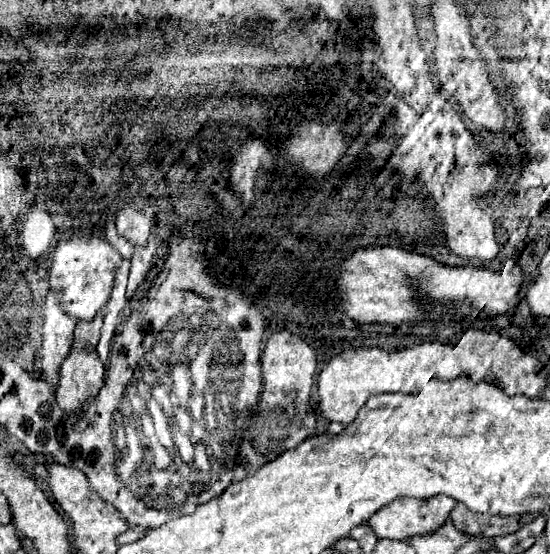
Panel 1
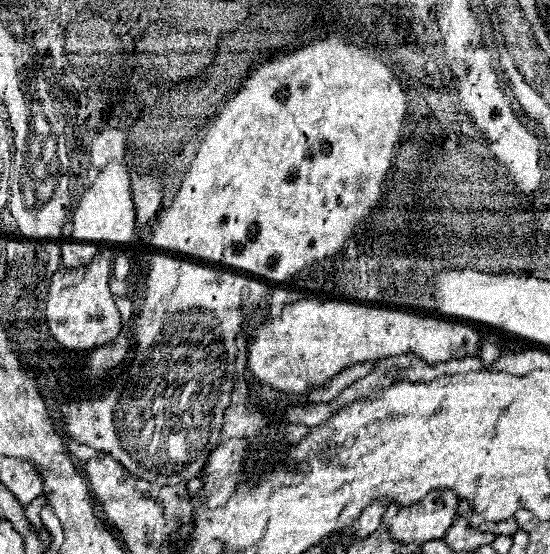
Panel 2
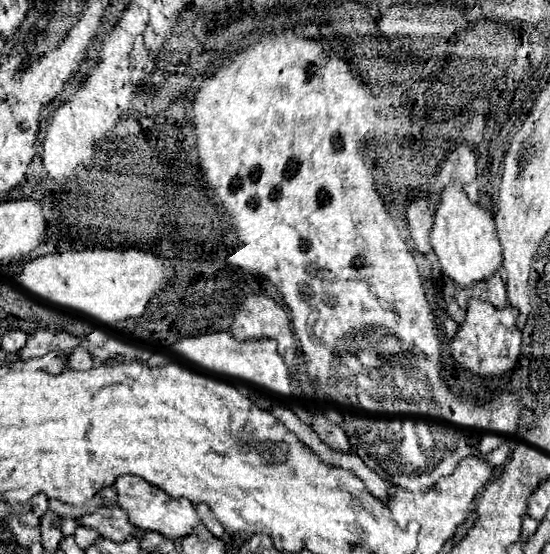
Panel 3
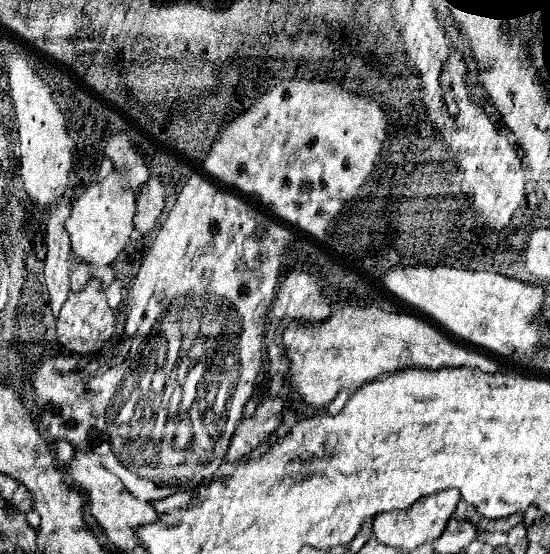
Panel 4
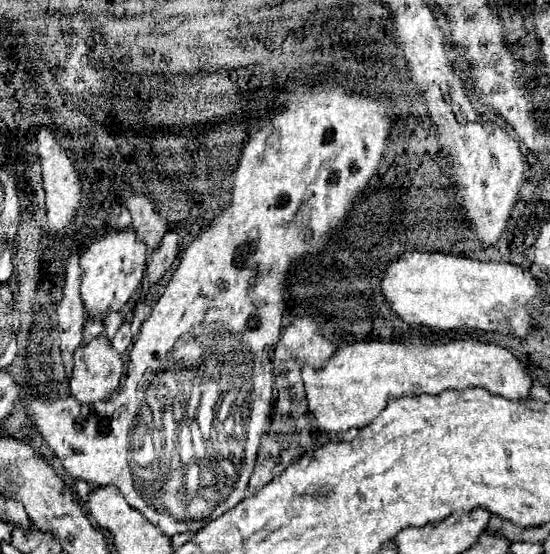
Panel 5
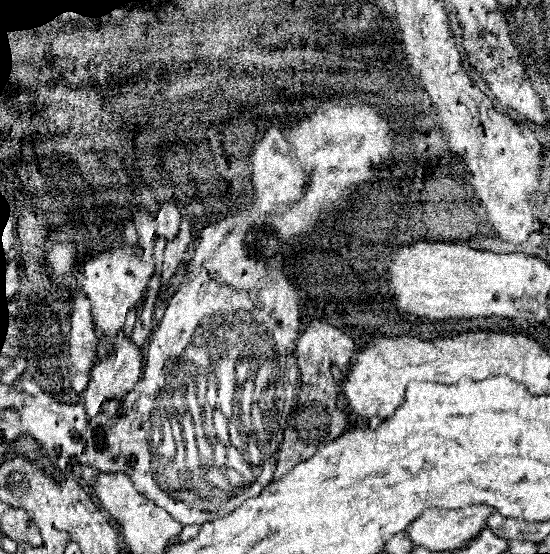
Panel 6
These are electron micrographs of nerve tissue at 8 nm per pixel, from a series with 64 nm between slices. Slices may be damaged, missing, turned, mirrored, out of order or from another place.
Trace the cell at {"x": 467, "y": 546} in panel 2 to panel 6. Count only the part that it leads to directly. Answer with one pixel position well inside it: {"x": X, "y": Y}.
{"x": 481, "y": 551}

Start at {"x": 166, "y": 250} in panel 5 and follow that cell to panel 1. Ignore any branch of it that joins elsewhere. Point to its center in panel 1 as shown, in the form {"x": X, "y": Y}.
{"x": 142, "y": 260}

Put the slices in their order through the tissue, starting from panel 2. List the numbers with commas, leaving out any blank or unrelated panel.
2, 3, 4, 5, 6, 1

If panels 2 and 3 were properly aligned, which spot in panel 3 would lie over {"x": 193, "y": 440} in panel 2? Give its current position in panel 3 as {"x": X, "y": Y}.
{"x": 375, "y": 430}

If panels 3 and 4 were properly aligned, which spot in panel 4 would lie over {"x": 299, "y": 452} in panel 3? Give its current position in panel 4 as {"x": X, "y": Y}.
{"x": 273, "y": 466}

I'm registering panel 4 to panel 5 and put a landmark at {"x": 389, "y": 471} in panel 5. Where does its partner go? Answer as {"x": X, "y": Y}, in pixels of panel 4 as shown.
{"x": 369, "y": 449}

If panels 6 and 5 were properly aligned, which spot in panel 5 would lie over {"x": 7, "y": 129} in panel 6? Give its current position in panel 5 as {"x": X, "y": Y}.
{"x": 14, "y": 117}

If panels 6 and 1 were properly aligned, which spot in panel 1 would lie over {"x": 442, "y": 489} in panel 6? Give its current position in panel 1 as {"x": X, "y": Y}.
{"x": 413, "y": 481}

